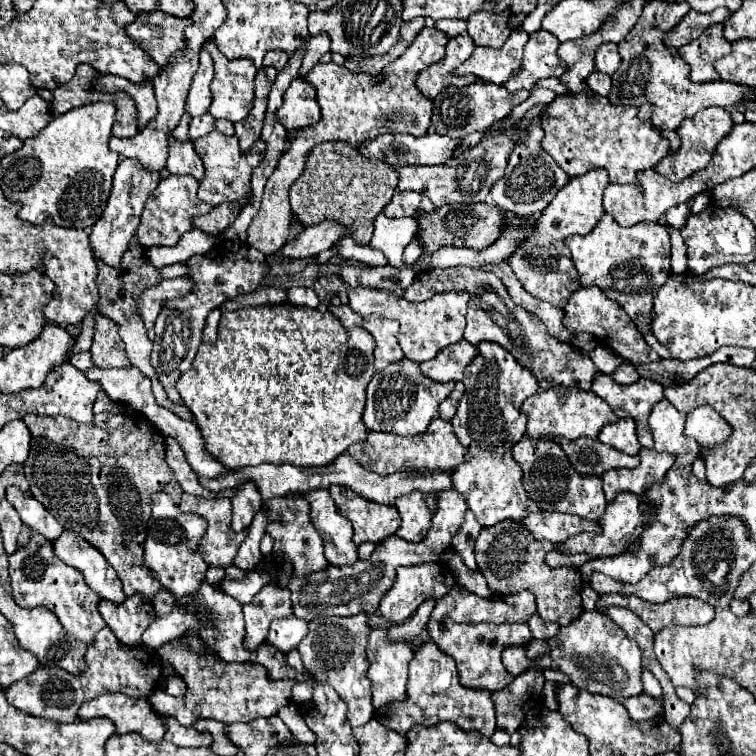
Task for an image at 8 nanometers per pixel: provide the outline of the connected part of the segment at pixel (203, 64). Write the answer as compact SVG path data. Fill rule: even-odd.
M200 50L200 68L194 74L192 84L190 84L190 94L186 98L186 114L200 116L208 112L208 106L212 102L212 94L210 94L212 76L214 76L212 58L208 56L208 52Z

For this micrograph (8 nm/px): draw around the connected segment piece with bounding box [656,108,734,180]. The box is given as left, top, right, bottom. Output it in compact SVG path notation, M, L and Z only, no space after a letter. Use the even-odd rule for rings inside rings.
M706 108L706 110L698 112L698 114L694 114L692 118L684 120L680 124L680 128L678 128L678 136L682 140L680 150L676 154L668 154L656 166L656 172L662 174L662 176L666 176L666 178L670 178L670 180L684 180L692 172L706 168L718 143L732 130L732 126L734 126L734 122L732 122L730 114L724 108Z

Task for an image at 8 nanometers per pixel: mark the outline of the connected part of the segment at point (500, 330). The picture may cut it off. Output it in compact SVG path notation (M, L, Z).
M468 266L430 268L416 274L412 286L404 292L404 298L408 302L424 302L432 298L434 294L448 292L448 290L454 290L454 292L466 290L470 294L468 314L466 314L468 326L464 330L464 340L468 340L470 344L490 340L508 348L510 354L536 376L540 390L548 390L552 386L578 386L582 390L590 390L592 380L598 372L590 356L578 354L570 344L552 338L546 332L544 322L540 322L536 314L528 314L528 310L524 310L522 306L516 306L506 286L494 272L474 270Z

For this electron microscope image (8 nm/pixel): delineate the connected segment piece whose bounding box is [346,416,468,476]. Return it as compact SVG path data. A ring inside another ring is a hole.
M432 418L428 430L416 436L396 436L388 432L368 432L368 440L352 444L346 454L350 454L360 466L372 470L380 476L388 476L402 470L454 470L464 460L468 460L468 450L460 446L452 424L442 418Z

